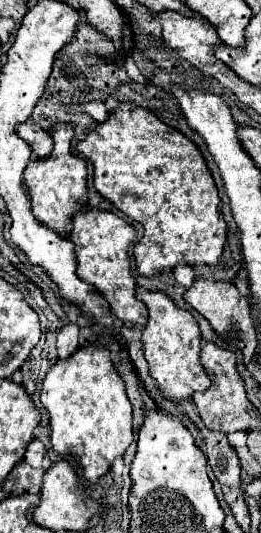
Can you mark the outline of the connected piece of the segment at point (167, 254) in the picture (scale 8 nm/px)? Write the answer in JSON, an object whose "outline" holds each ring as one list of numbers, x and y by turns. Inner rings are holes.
{"outline":[[120,103,118,109,110,113,108,121,100,123,94,133,88,133,76,149,94,165,96,191,124,215,144,225,144,235,134,245,134,259,140,275,154,277,158,273,170,273,180,263,190,267,220,265,228,239,228,225,220,213,222,201,200,149,186,135,162,123,152,111,144,107,134,103]]}

